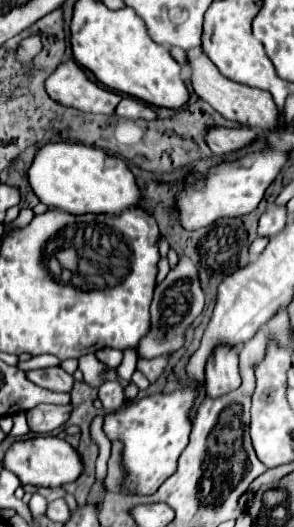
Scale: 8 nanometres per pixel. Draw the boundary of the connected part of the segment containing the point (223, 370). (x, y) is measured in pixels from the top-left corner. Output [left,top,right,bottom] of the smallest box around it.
[206,346,238,398]

